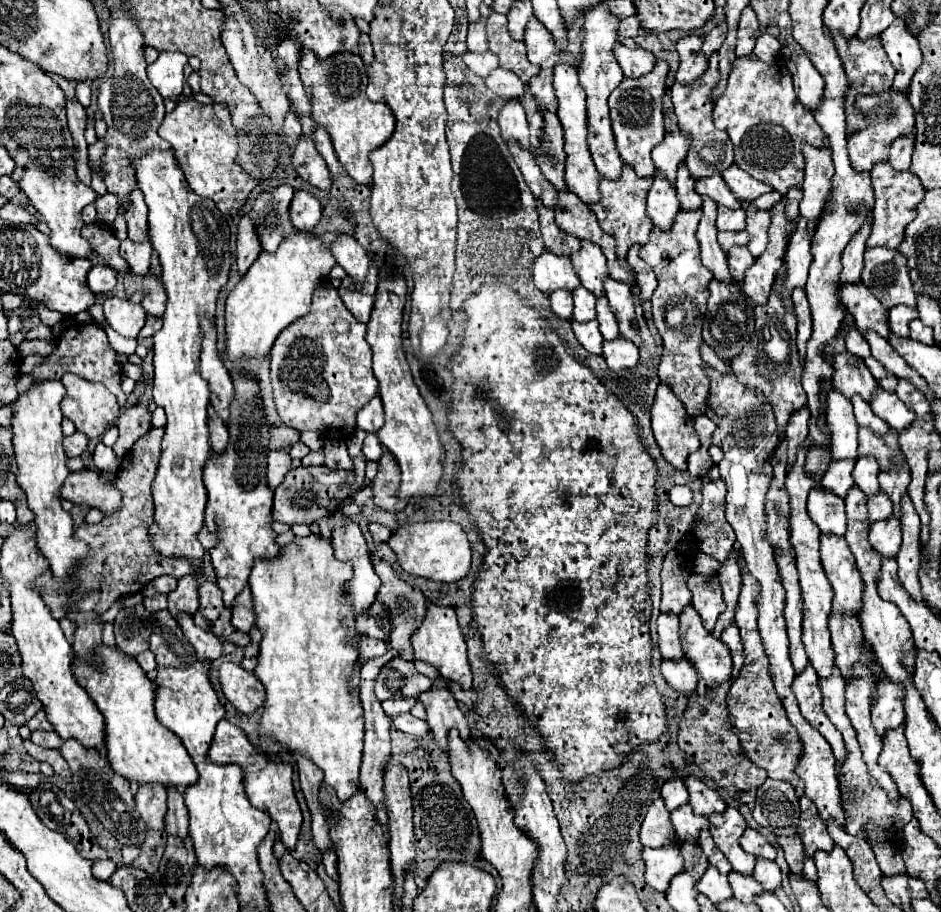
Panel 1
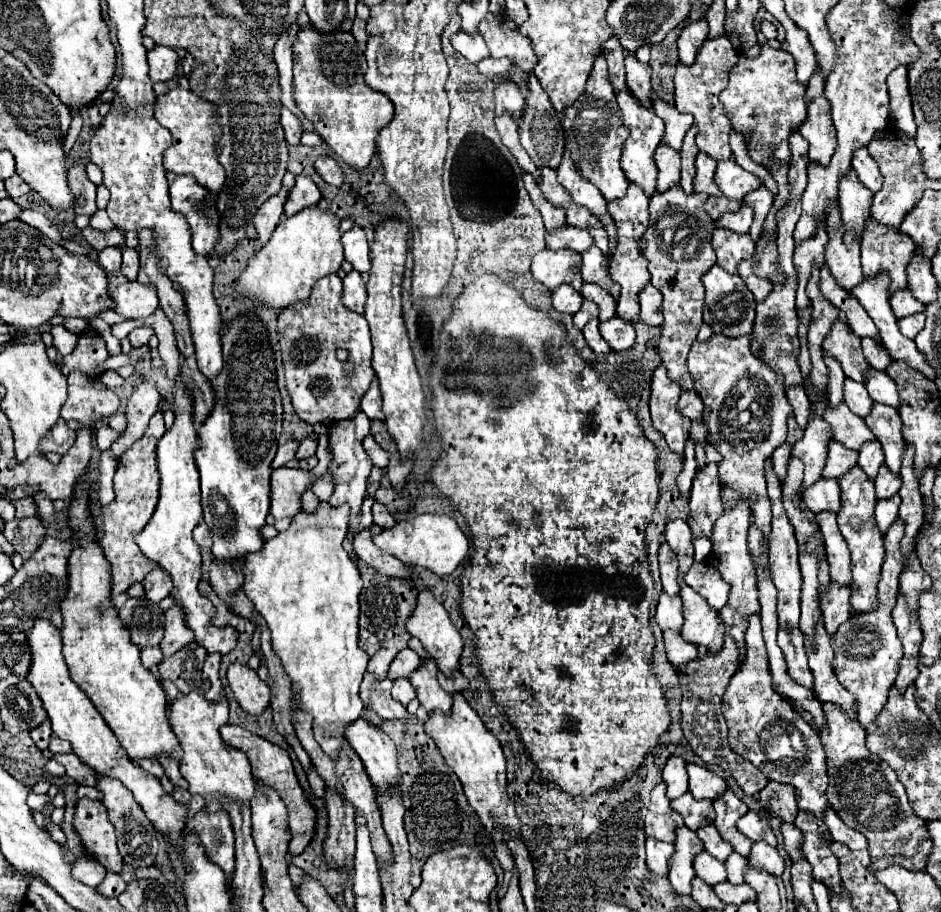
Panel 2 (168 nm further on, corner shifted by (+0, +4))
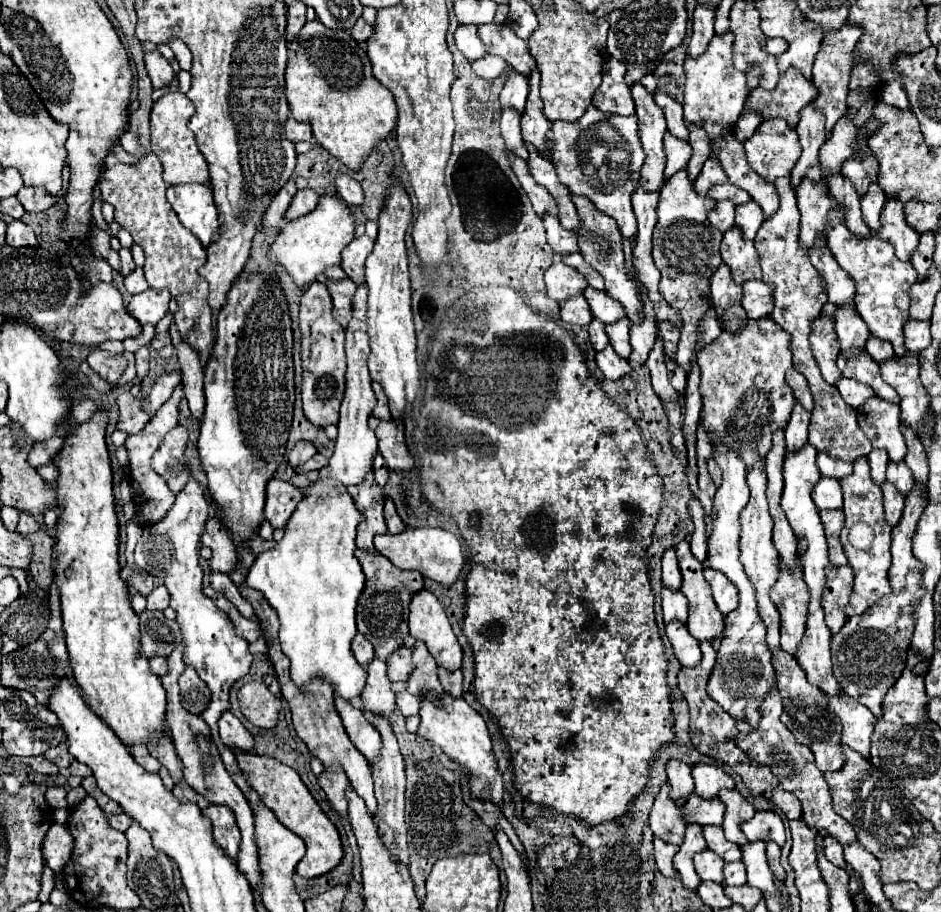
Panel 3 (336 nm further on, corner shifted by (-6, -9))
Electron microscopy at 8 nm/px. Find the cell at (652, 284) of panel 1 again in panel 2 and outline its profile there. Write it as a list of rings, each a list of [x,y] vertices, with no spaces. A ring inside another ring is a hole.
[[[647,284],[647,288],[639,294],[641,320],[645,324],[661,326],[661,320],[663,320],[663,316],[661,316],[661,300],[663,300],[661,292],[655,286],[651,286],[651,284]]]

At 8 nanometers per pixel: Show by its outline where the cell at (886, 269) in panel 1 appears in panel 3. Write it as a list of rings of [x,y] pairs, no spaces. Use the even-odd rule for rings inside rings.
[[[887,203],[881,213],[881,223],[883,225],[875,231],[875,235],[895,247],[895,257],[899,261],[909,261],[919,245],[919,233],[903,221],[903,209]]]

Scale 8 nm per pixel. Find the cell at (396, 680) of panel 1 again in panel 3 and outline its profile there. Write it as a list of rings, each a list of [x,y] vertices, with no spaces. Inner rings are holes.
[[[403,647],[397,649],[395,655],[391,655],[391,661],[387,661],[387,677],[389,681],[407,681],[411,671],[413,671],[413,661],[411,661],[411,649]]]

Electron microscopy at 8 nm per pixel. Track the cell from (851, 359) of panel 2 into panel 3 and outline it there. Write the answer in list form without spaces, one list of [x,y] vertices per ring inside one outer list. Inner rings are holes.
[[[837,309],[835,313],[835,331],[841,343],[841,353],[849,349],[863,349],[867,343],[867,325],[855,313],[855,309]]]

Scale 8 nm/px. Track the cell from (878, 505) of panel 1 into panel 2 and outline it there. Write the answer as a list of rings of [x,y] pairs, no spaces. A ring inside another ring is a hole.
[[[883,464],[879,468],[879,474],[875,478],[875,490],[877,490],[877,498],[889,498],[893,494],[897,494],[901,488],[901,476],[893,476],[893,472],[889,472],[889,468]]]

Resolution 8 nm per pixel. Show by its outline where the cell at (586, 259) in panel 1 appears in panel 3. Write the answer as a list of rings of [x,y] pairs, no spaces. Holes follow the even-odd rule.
[[[543,217],[543,223],[545,223],[545,229],[547,229],[547,243],[551,245],[551,249],[557,253],[557,255],[571,255],[571,253],[579,253],[579,241],[577,241],[577,235],[563,229],[563,225],[559,223],[557,217]]]

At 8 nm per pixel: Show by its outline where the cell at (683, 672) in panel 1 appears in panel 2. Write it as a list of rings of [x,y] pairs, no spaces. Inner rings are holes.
[[[665,630],[663,632],[663,638],[665,638],[665,650],[667,650],[667,658],[669,662],[677,668],[681,664],[687,664],[691,660],[697,658],[697,646],[695,644],[689,644],[681,632],[669,632]]]

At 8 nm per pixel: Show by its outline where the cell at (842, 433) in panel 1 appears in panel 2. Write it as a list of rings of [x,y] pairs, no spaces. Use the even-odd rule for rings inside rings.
[[[825,352],[825,364],[829,368],[829,404],[837,406],[839,402],[843,402],[845,374],[841,370],[841,364],[837,364],[837,360],[833,360],[827,352]]]

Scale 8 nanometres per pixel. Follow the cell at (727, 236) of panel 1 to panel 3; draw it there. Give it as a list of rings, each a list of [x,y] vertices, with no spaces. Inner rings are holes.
[[[749,201],[747,205],[737,207],[737,217],[735,217],[735,227],[743,233],[743,239],[755,239],[755,233],[763,225],[765,217],[759,205]]]

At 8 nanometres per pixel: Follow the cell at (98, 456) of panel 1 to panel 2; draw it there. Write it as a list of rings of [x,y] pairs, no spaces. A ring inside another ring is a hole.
[[[103,424],[103,426],[97,430],[97,434],[95,434],[99,450],[109,450],[111,444],[113,444],[113,440],[117,440],[117,436],[119,436],[119,434],[117,434],[113,428],[109,428],[107,424]]]

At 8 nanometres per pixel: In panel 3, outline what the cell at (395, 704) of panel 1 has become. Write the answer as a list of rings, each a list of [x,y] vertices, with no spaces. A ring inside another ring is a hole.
[[[393,683],[391,685],[395,689],[395,695],[397,695],[397,707],[401,709],[401,713],[405,717],[409,715],[417,715],[419,713],[419,699],[415,699],[409,691],[407,691],[407,685],[405,683]]]

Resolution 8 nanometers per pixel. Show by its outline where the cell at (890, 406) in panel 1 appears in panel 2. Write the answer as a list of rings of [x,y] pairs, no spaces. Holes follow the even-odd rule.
[[[869,368],[865,372],[865,386],[867,386],[869,396],[873,400],[877,400],[881,404],[887,404],[887,406],[893,406],[893,408],[899,406],[897,388],[895,388],[893,380],[885,372],[877,372],[875,368]]]

